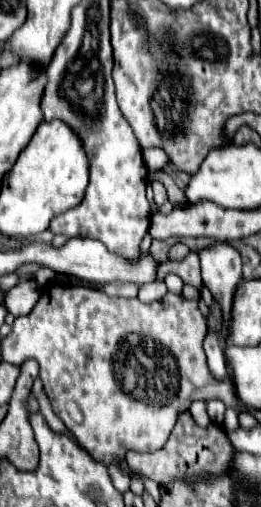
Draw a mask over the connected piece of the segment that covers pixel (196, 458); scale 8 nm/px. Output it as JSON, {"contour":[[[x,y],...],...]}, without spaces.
{"contour":[[[188,411],[180,413],[170,439],[166,441],[166,445],[154,453],[128,453],[126,455],[126,463],[132,471],[136,471],[138,475],[152,479],[158,485],[164,485],[172,479],[182,479],[182,477],[198,477],[198,475],[220,475],[226,473],[232,465],[232,457],[234,457],[234,447],[230,445],[226,433],[222,427],[218,425],[208,425],[206,429],[198,427],[192,419],[192,415]]]}

